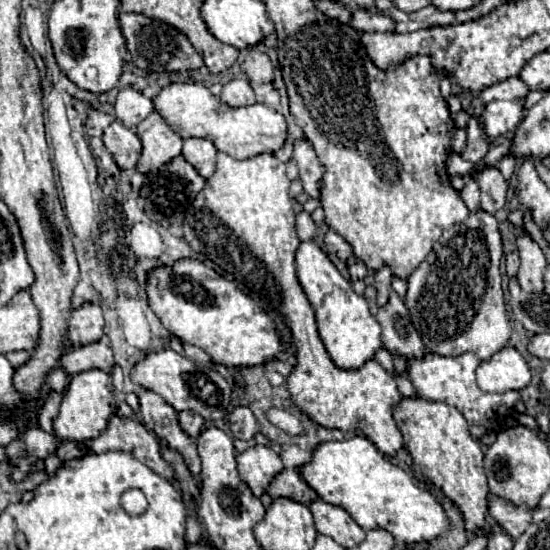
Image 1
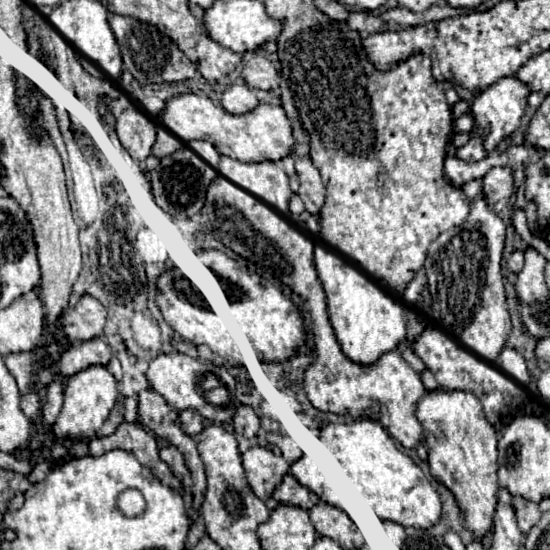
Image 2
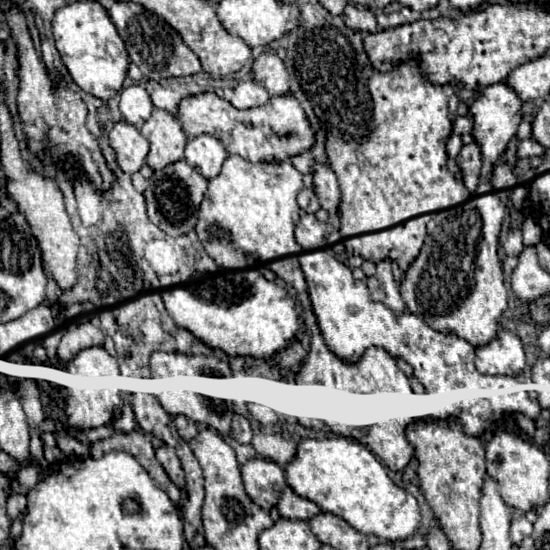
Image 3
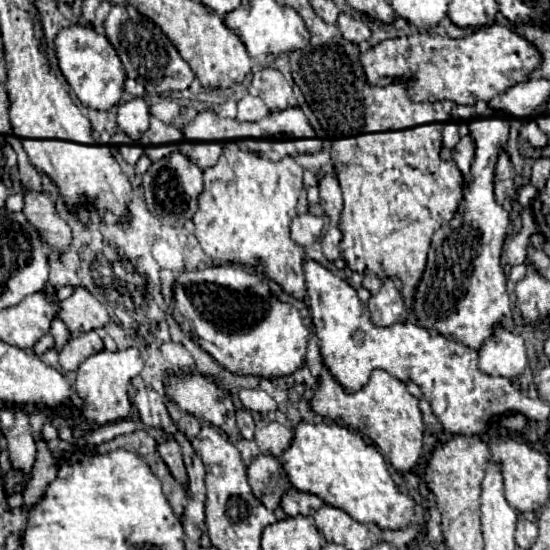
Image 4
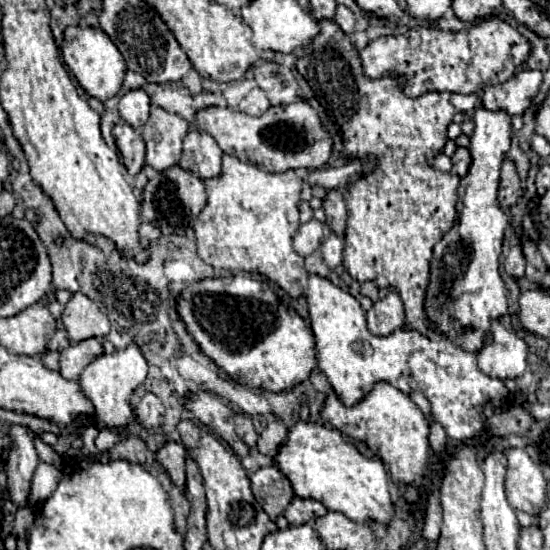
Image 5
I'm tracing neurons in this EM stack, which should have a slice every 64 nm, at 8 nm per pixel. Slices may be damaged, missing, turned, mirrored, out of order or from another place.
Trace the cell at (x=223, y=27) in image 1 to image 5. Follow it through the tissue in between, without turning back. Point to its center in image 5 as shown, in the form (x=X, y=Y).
(x=278, y=23)

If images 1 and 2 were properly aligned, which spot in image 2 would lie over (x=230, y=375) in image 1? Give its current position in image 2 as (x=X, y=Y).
(x=233, y=370)

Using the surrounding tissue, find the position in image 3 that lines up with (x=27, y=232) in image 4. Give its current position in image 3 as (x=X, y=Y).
(x=31, y=239)

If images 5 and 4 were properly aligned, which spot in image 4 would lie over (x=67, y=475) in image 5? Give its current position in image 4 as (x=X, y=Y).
(x=67, y=470)

